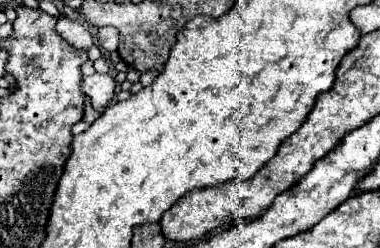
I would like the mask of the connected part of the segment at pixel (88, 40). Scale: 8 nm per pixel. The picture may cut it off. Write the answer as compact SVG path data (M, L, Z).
M58 18L58 24L56 24L56 32L68 42L72 44L74 48L90 48L94 44L94 38L92 34L88 32L88 28L84 28L82 24L70 20L70 18Z

